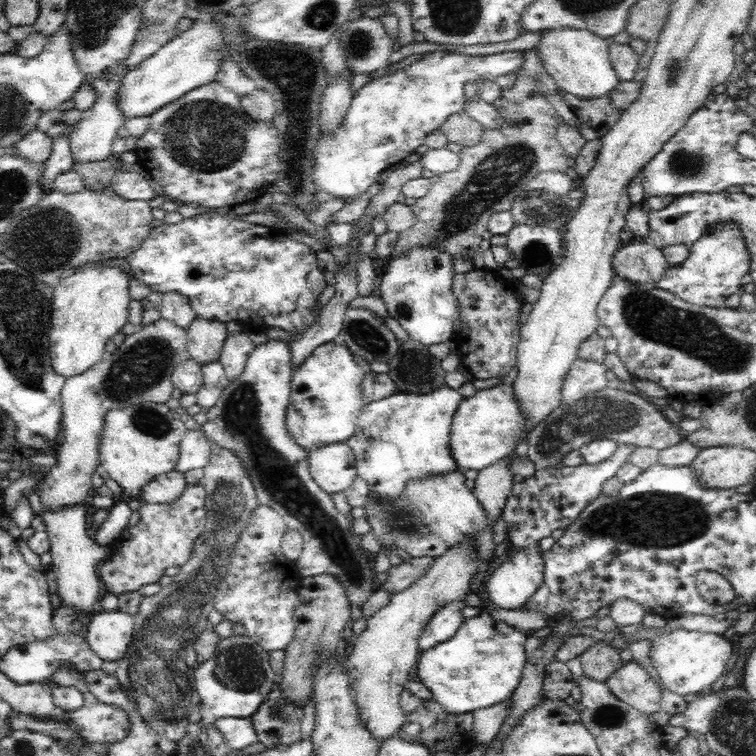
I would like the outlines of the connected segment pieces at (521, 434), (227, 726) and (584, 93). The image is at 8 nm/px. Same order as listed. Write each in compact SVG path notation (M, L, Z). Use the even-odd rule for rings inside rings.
M497 385L479 389L474 396L460 401L451 424L450 451L460 470L480 471L514 452L527 437L525 416L521 413L513 385Z
M220 718L214 724L222 733L224 742L233 750L259 742L256 729L248 718Z
M574 28L546 29L534 47L541 65L555 81L558 89L577 98L609 97L621 81L609 59L610 41L602 39L589 31Z

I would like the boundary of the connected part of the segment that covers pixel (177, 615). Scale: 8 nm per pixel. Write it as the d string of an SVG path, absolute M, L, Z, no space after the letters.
M212 444L211 446L211 458L208 465L204 468L204 478L202 480L204 484L204 489L206 489L206 523L204 525L203 532L199 535L197 542L193 544L193 551L191 552L191 557L180 567L180 573L173 577L173 582L169 586L162 587L161 591L155 596L144 596L142 602L140 602L138 612L133 616L135 618L134 632L132 632L132 642L128 647L128 652L124 654L124 658L120 658L117 664L116 672L113 674L120 683L121 689L129 696L129 698L135 698L136 704L138 704L139 711L143 713L143 722L147 724L148 728L152 729L154 732L160 734L164 738L171 740L172 742L179 742L186 735L186 727L189 724L189 716L198 707L198 702L200 700L198 691L195 688L195 678L194 672L196 672L196 667L201 662L196 659L196 649L194 649L194 644L196 644L197 636L200 636L200 632L208 627L208 617L210 612L214 610L214 594L216 590L220 587L222 583L221 579L227 574L226 570L228 567L228 560L230 554L234 552L234 544L238 542L238 534L244 532L246 524L252 519L253 513L256 508L259 508L259 501L257 500L256 489L248 472L242 465L242 462L237 458L234 453L225 453L225 451L218 445Z

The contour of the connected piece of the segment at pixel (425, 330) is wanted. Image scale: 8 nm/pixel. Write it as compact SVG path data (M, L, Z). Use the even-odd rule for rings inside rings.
M412 248L388 261L381 276L378 294L386 305L388 316L400 323L410 340L427 347L452 341L455 336L453 324L460 318L460 305L452 291L456 273L452 260L453 256L440 248Z

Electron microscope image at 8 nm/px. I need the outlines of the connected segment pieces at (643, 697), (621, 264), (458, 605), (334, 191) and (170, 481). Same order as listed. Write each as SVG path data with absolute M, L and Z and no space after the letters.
M635 660L620 666L605 683L615 697L643 714L651 715L662 710L662 692L658 683Z
M647 239L622 245L613 254L613 270L624 280L654 288L656 281L670 268L661 248Z
M464 600L460 602L448 602L444 608L436 610L436 614L430 618L430 622L424 627L422 634L418 637L416 646L423 653L444 640L450 640L465 621L461 610L464 608Z
M434 51L421 54L421 58L412 64L396 70L390 75L376 75L371 81L355 92L348 112L333 133L319 134L315 148L315 164L312 171L313 183L318 191L324 190L335 197L360 198L382 170L402 162L406 156L414 153L430 132L439 126L452 113L461 112L465 104L464 83L475 83L478 79L494 81L498 76L517 72L526 64L525 51L505 51L496 54L475 56L451 51Z
M172 470L150 480L142 488L141 500L151 504L170 504L182 496L187 486L184 474Z

